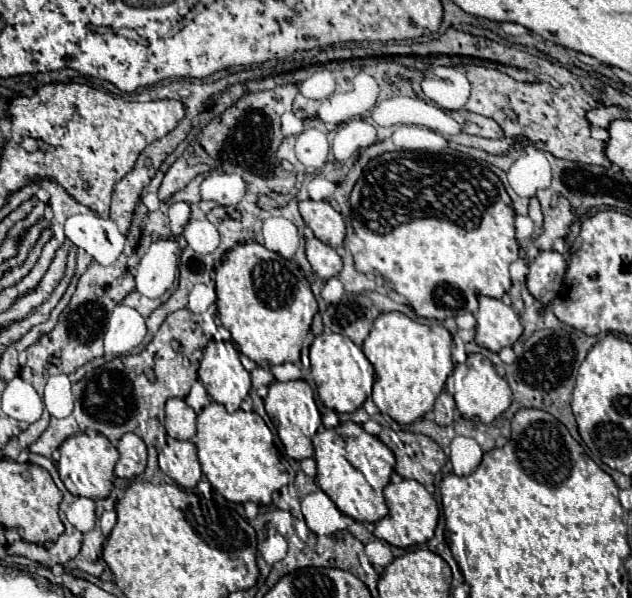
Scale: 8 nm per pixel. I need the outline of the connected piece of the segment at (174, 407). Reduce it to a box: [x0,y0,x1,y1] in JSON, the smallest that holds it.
[165,398,195,440]

